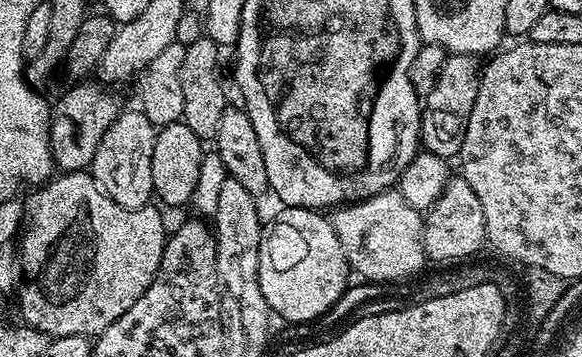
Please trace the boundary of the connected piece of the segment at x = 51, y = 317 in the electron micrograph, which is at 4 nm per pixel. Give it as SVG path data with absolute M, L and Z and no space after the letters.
M86 170L56 174L46 185L32 191L35 192L27 199L27 228L23 240L21 237L17 243L21 272L17 299L23 307L25 324L49 337L97 337L149 289L169 234L169 227L163 224L164 212L155 205L137 209L117 205Z

